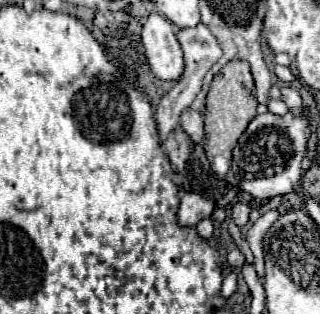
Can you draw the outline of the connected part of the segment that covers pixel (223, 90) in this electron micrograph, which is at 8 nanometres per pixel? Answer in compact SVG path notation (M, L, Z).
M231 61L221 69L221 75L213 79L211 89L207 93L207 111L205 111L205 153L211 167L217 171L217 177L227 175L231 167L231 153L237 145L237 139L247 129L249 121L257 115L257 99L253 95L255 83L249 71L247 61Z

